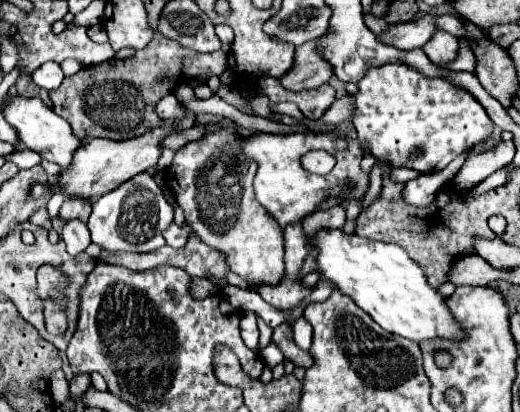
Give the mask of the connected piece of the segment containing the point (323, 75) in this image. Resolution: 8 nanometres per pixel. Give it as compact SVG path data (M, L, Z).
M318 40L306 42L296 48L296 62L292 70L280 78L282 86L288 86L290 90L306 90L306 88L318 88L328 82L332 76L332 66L322 58L318 52Z

